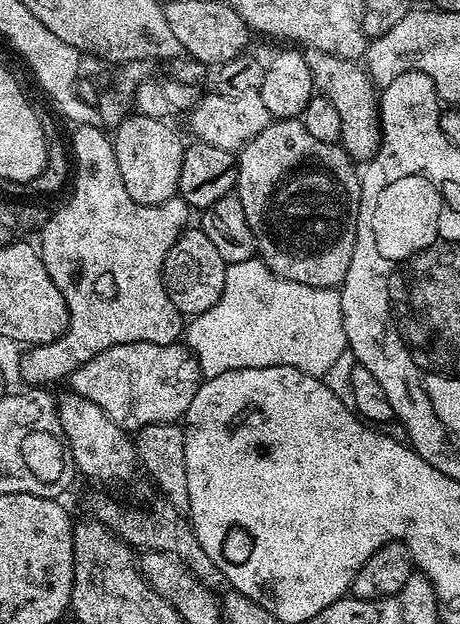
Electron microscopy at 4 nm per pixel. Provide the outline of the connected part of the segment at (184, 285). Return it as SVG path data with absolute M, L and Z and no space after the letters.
M202 227L184 228L178 242L167 251L167 257L161 266L161 282L175 304L176 313L183 315L184 312L184 317L190 318L209 310L209 306L213 306L217 298L221 298L221 290L225 290L227 266Z

